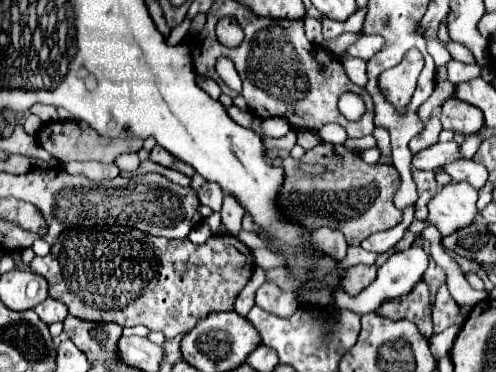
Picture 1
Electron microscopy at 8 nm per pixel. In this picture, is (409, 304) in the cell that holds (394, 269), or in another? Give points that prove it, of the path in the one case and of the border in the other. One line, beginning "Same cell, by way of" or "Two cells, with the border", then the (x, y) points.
Two cells, with the border (376, 312), (376, 309), (379, 309), (382, 303), (407, 295), (423, 280)

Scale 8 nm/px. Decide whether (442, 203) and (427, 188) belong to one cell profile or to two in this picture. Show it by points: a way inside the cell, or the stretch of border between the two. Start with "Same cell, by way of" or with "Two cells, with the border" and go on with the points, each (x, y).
Two cells, with the border (426, 221), (429, 213), (427, 204), (430, 202), (430, 199), (436, 197), (436, 195), (441, 191), (441, 188)

